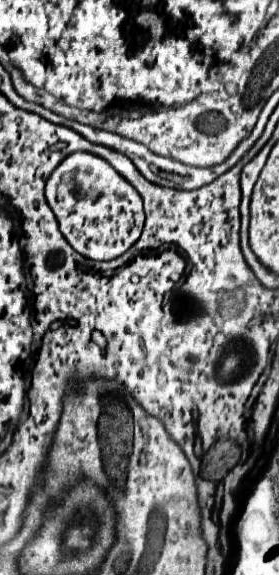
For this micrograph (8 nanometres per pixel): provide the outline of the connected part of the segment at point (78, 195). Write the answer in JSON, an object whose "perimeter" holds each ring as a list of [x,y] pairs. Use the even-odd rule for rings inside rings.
{"perimeter":[[[69,154],[47,178],[45,200],[65,240],[89,260],[113,260],[127,252],[141,236],[145,222],[141,196],[99,156]]]}

